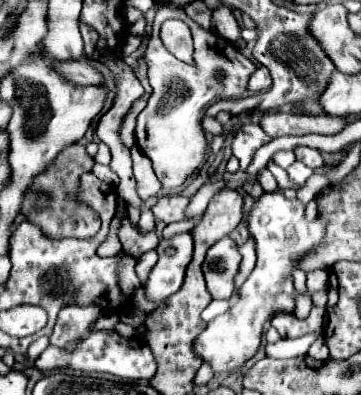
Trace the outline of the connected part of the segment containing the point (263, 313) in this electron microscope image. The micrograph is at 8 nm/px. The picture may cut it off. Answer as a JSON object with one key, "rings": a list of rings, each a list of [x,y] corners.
{"rings":[[[264,193],[256,205],[246,213],[250,235],[256,239],[258,261],[250,277],[240,287],[236,303],[224,313],[212,319],[206,329],[194,339],[194,355],[208,363],[214,373],[224,373],[242,367],[248,359],[252,359],[262,343],[264,325],[276,313],[292,313],[296,301],[292,299],[294,277],[292,271],[296,263],[310,255],[326,235],[326,219],[314,217],[308,221],[304,217],[306,205],[298,199],[286,199],[282,193]]]}

